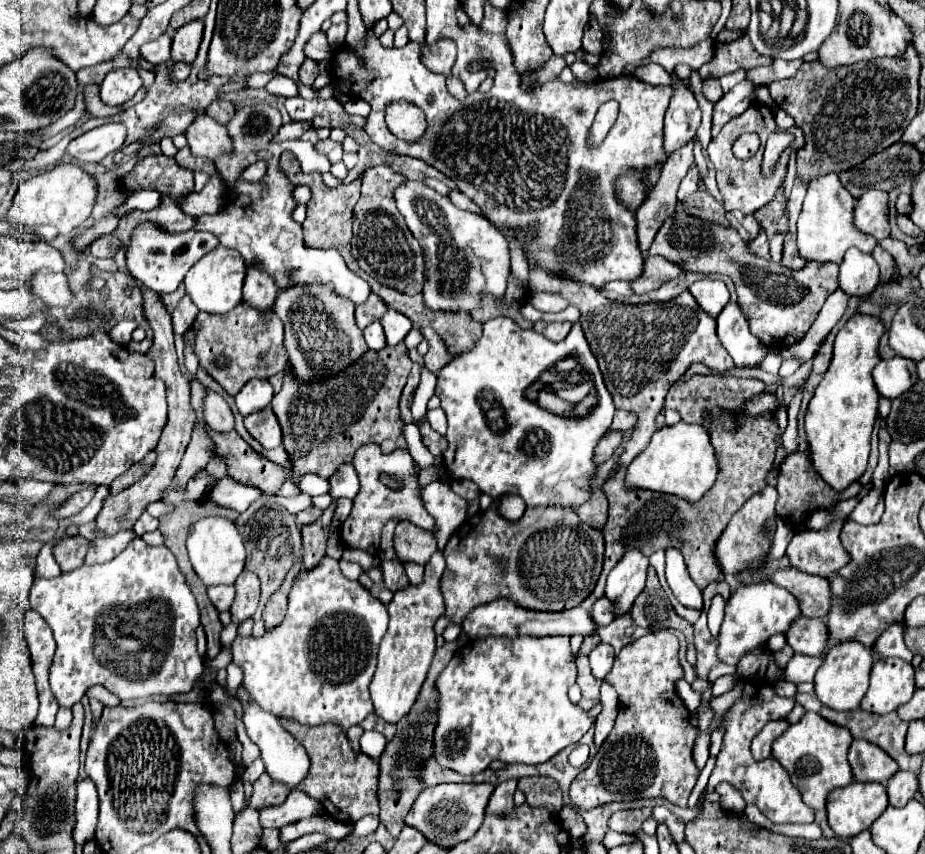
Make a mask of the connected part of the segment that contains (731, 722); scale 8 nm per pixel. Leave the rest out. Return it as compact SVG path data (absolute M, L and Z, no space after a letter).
M744 680L742 696L726 710L726 714L718 722L718 728L724 730L724 738L722 738L722 750L716 758L716 766L708 782L708 790L714 790L718 782L726 780L744 796L748 804L756 804L760 812L774 824L814 822L814 810L802 804L802 798L798 796L798 790L792 786L788 772L774 758L754 762L754 758L750 756L750 742L764 728L764 724L770 720L784 718L792 708L794 708L794 698L778 696L770 682Z

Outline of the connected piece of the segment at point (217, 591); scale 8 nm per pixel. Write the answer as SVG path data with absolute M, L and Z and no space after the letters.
M210 586L208 598L220 612L228 610L234 602L234 586Z

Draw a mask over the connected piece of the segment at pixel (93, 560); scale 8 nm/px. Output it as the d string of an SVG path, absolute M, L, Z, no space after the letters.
M132 529L120 531L111 537L106 536L106 534L100 534L98 530L94 530L94 538L90 542L90 548L88 548L88 554L86 554L84 564L91 566L112 560L135 537L136 535Z

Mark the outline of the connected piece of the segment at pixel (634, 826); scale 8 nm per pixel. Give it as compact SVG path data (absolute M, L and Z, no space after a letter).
M640 808L640 810L620 810L620 812L614 812L608 820L608 826L616 832L622 832L622 834L632 834L636 832L642 822L652 814L652 808Z

